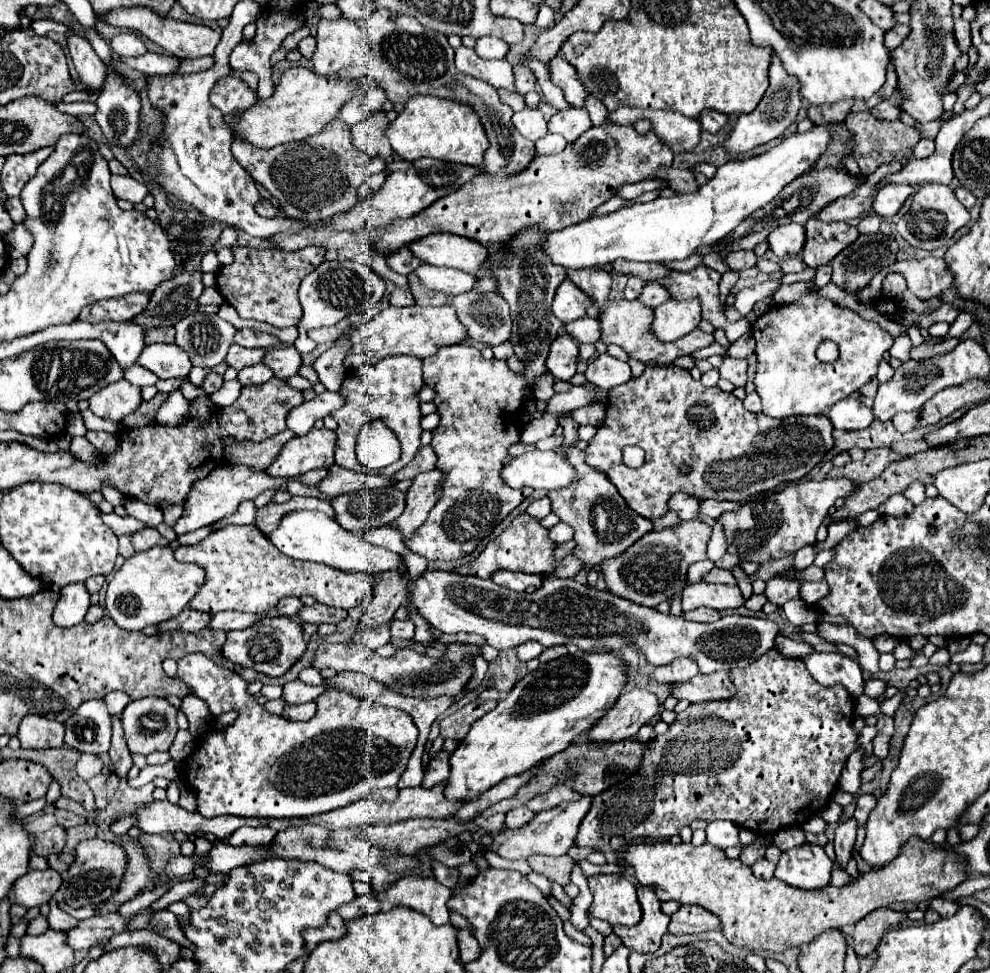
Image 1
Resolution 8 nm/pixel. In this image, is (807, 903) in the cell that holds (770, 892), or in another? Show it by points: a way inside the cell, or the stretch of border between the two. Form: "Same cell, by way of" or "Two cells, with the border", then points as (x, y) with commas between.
Same cell, by way of (789, 904)

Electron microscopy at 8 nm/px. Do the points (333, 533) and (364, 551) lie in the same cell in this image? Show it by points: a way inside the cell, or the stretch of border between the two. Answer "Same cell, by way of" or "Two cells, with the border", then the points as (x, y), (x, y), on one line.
Same cell, by way of (348, 541)

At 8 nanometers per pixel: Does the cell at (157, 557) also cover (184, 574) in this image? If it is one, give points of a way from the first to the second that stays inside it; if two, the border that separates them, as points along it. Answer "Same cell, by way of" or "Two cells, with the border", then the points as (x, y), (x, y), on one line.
Same cell, by way of (160, 582)

